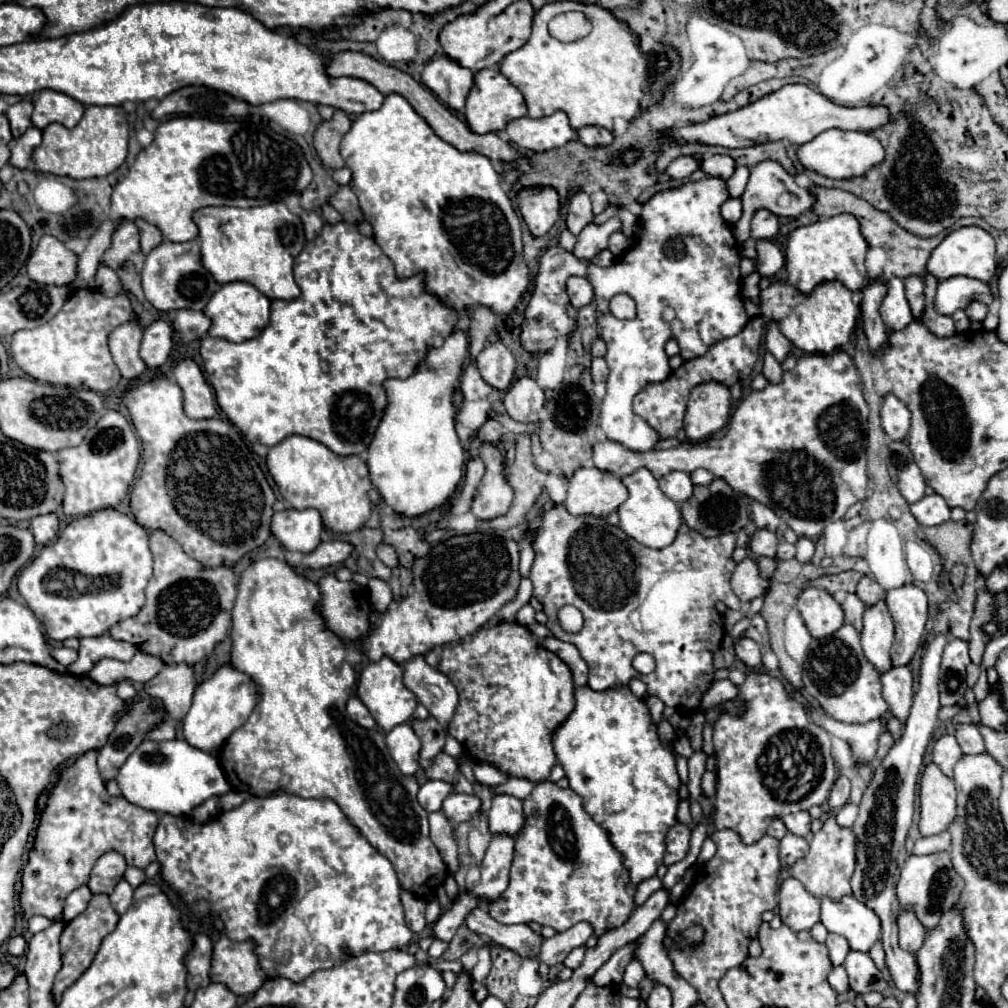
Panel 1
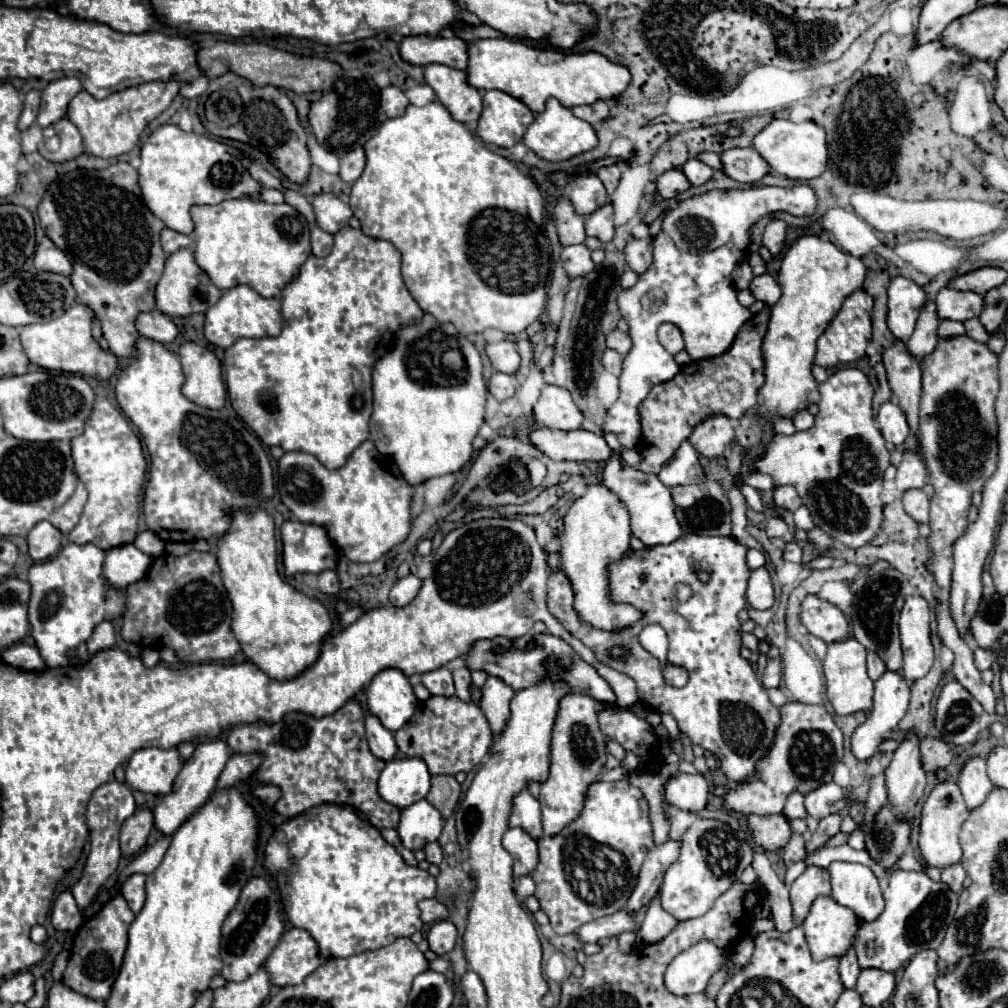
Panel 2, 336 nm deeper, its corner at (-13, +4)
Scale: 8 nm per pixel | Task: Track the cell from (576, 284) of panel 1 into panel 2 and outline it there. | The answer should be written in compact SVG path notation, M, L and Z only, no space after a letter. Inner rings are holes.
M566 245L562 247L560 259L564 263L564 269L570 277L582 277L594 269L594 263L590 259L590 249L586 245Z

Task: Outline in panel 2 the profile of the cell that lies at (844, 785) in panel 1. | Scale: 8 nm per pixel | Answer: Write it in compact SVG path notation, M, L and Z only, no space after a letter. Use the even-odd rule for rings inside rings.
M836 813L820 819L818 829L810 835L810 839L806 839L806 851L812 853L812 851L820 849L830 837L834 837L836 833L840 833L840 823L842 823L842 817L836 815Z

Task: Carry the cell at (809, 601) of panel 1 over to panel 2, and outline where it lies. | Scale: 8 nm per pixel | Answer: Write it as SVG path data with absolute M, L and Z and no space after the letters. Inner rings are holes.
M808 595L802 601L800 621L804 623L808 633L820 637L824 643L842 641L848 635L848 623L844 613L836 605L816 595Z

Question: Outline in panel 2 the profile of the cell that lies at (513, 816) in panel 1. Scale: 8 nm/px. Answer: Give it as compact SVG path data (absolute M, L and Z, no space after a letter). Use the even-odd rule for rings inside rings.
M508 829L502 839L504 849L514 859L514 877L528 875L538 865L538 845L522 829Z

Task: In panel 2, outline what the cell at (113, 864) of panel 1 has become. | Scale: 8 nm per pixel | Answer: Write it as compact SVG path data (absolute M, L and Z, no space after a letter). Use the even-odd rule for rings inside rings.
M142 807L142 809L136 809L132 817L128 817L128 821L124 821L122 829L120 829L120 849L122 849L122 855L134 855L138 853L150 831L154 827L154 819L152 819L152 811Z

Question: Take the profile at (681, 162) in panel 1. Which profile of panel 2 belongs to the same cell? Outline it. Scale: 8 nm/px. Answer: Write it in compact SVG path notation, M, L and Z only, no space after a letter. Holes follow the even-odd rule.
M672 169L668 173L662 173L656 181L658 185L658 193L662 195L662 199L674 199L676 195L684 193L690 185L688 179L684 177L684 173L680 169Z

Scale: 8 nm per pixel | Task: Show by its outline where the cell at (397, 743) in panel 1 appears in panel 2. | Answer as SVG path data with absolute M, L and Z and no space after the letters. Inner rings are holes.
M394 759L388 761L378 779L380 797L398 807L406 809L412 803L426 797L430 789L430 773L422 759Z

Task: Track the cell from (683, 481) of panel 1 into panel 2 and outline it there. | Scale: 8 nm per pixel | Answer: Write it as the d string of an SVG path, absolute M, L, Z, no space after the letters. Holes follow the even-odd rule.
M684 441L680 445L680 449L674 453L674 457L660 469L658 479L666 487L690 485L690 483L704 481L704 471L700 467L696 449L688 441Z

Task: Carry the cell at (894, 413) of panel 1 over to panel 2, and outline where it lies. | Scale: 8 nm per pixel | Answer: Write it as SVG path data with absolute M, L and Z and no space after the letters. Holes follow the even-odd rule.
M888 401L884 403L880 409L878 409L878 415L876 415L876 421L878 421L878 429L882 433L882 437L892 443L892 445L902 445L904 439L908 437L910 433L910 427L906 423L906 417L902 413L902 409Z

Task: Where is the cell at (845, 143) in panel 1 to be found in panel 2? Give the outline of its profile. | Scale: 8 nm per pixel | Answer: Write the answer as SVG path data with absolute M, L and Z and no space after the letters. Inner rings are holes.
M774 119L752 139L752 149L768 163L772 175L784 175L794 181L810 181L814 177L820 177L828 161L824 129L820 129L812 121L794 123L788 119Z

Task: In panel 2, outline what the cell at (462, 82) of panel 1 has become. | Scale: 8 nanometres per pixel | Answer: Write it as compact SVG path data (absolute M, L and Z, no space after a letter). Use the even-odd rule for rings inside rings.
M426 65L424 79L434 89L438 101L460 123L476 121L482 113L482 93L468 85L466 73L446 65Z

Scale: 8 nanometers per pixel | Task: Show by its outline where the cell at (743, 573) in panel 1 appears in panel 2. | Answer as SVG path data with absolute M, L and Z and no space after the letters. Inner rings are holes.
M764 567L754 569L748 579L748 591L746 591L748 605L754 609L770 609L774 605L774 589L772 581L768 577L768 571Z

